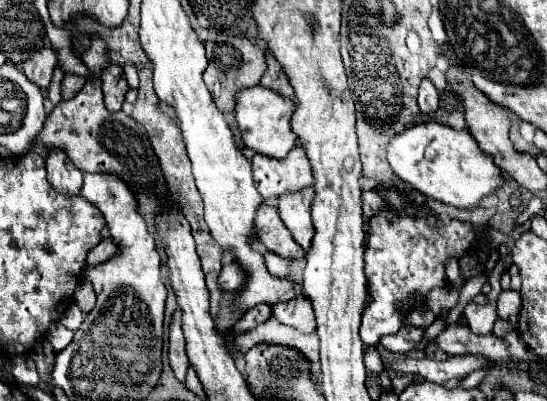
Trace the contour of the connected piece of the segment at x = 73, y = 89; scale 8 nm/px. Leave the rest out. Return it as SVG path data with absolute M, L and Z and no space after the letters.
M66 74L64 82L62 82L62 98L64 98L64 100L74 98L84 84L86 84L86 78L76 76L76 74Z

